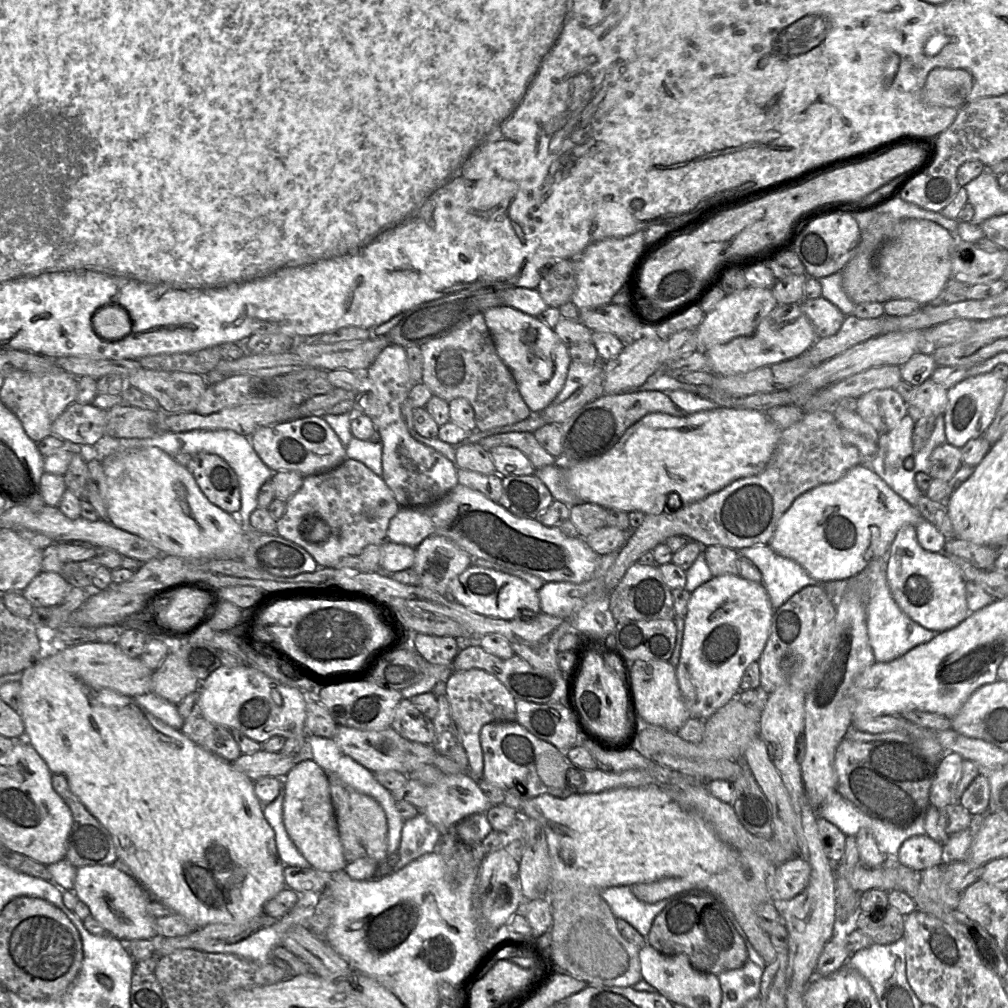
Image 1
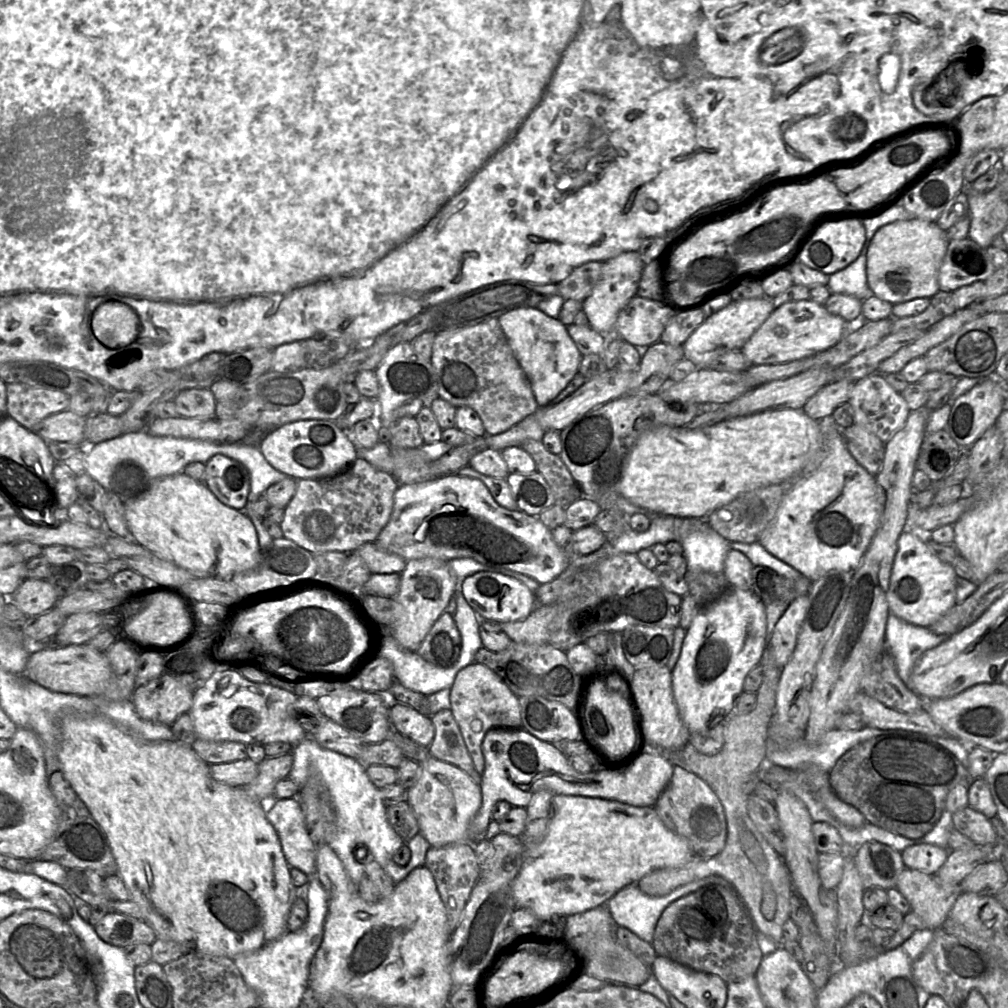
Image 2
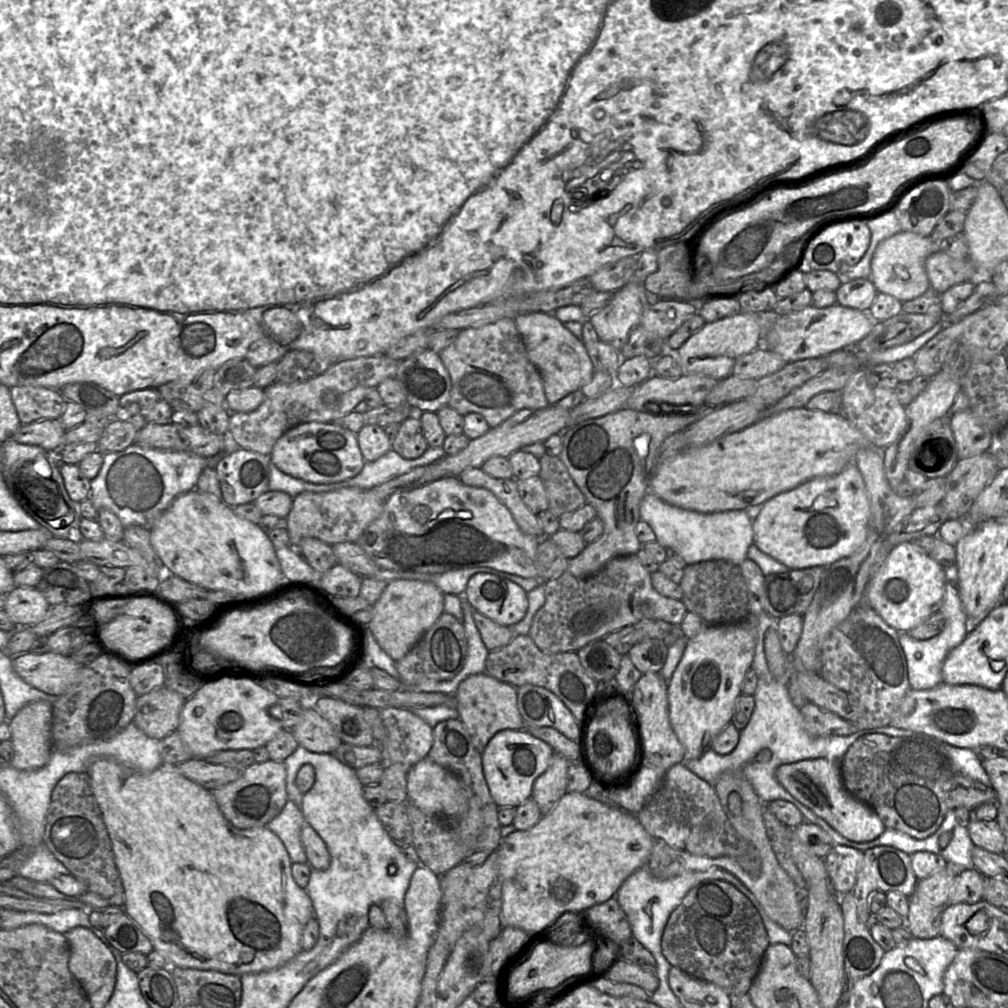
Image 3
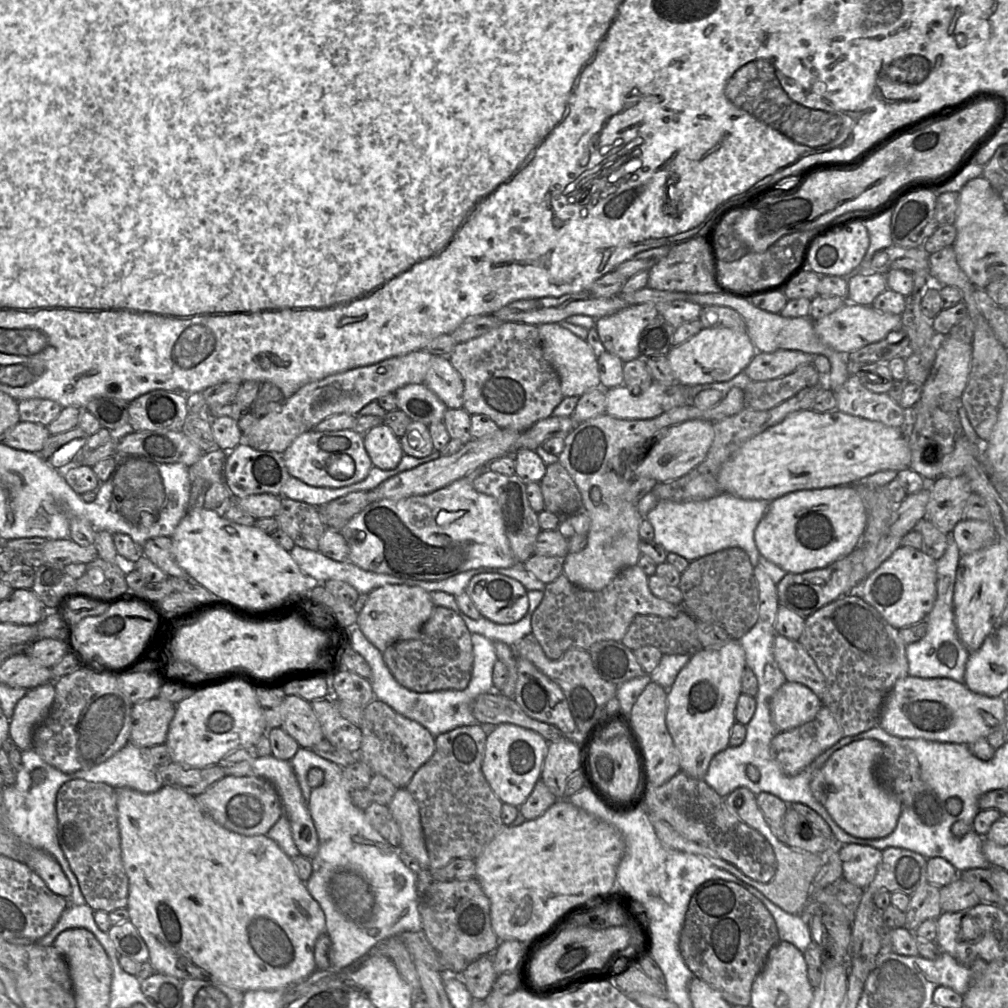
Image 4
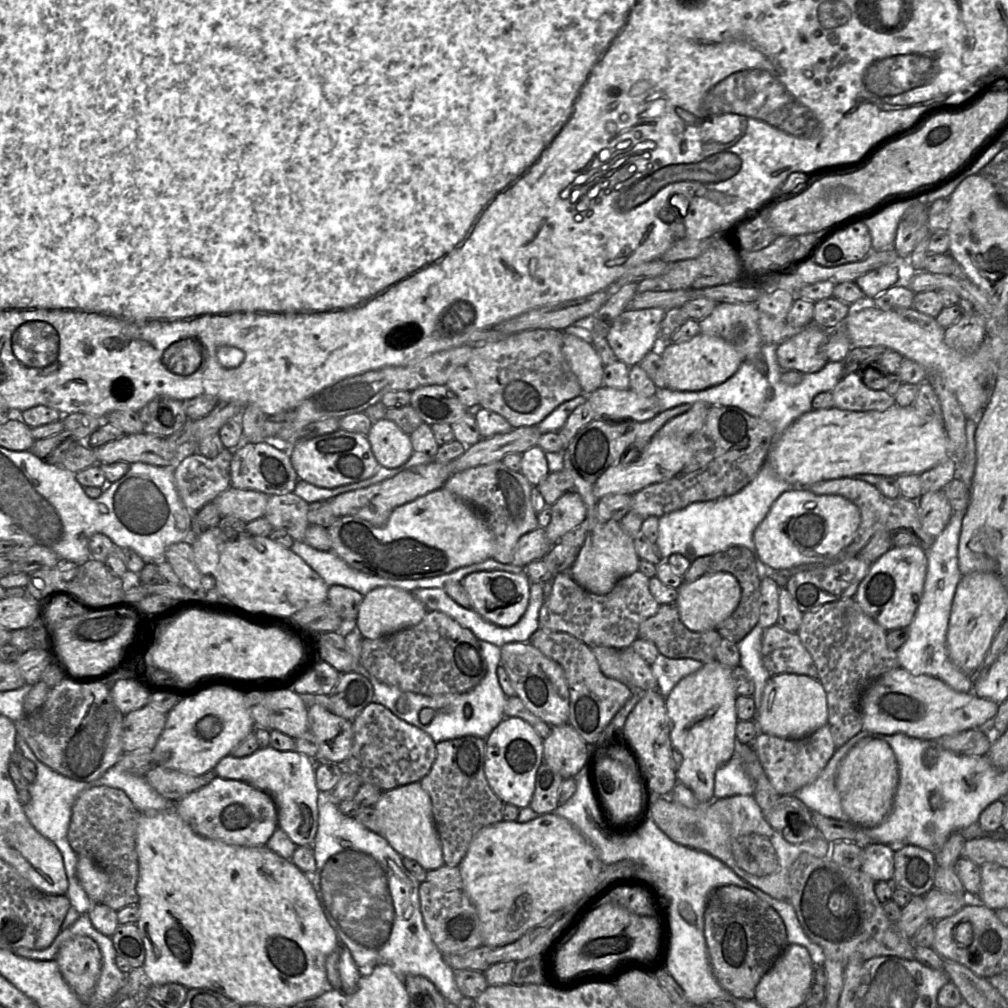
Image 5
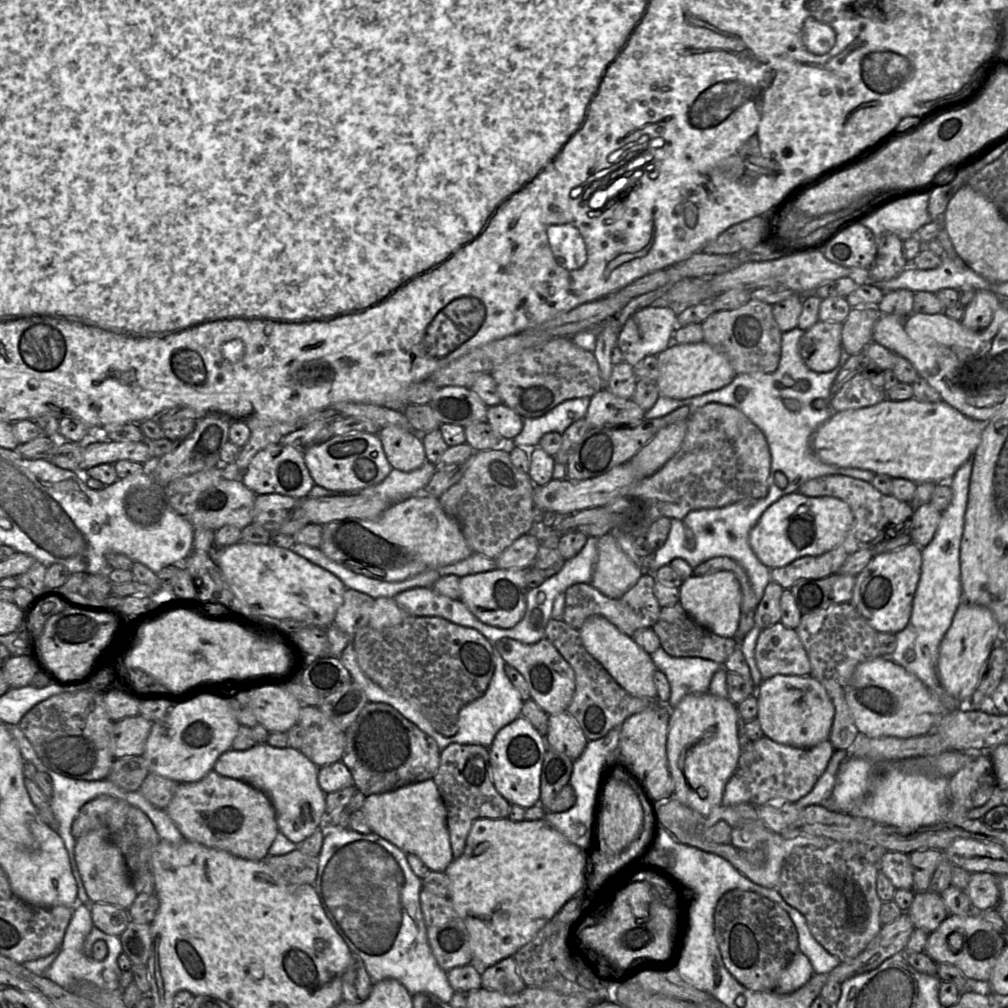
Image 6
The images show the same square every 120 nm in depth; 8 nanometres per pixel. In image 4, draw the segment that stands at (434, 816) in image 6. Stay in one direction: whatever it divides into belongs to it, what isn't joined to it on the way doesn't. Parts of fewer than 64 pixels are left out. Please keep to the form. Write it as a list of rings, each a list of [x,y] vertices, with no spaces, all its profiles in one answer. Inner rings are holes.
[[[405,787],[398,788],[387,806],[400,828],[401,850],[414,857],[421,868],[430,869],[419,807],[412,794]]]

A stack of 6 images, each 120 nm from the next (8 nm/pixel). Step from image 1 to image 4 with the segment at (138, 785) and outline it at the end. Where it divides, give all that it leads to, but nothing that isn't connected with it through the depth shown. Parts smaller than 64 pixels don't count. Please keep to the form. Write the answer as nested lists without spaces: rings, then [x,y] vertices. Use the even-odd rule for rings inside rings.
[[[169,786],[154,793],[141,793],[130,788],[116,788],[118,826],[121,838],[122,862],[129,880],[129,920],[139,931],[149,949],[149,962],[155,972],[172,975],[181,980],[198,978],[223,983],[242,992],[249,990],[286,989],[308,977],[316,970],[313,957],[317,938],[326,933],[325,915],[296,873],[292,859],[267,835],[244,836],[216,823],[203,811],[196,797]]]

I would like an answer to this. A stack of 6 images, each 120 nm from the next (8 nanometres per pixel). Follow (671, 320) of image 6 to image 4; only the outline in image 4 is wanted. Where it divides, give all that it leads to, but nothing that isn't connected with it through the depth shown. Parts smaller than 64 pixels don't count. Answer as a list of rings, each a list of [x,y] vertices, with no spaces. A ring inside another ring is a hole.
[[[653,303],[634,304],[597,318],[594,328],[606,351],[625,363],[640,357],[639,337],[646,326],[659,315],[659,306]]]

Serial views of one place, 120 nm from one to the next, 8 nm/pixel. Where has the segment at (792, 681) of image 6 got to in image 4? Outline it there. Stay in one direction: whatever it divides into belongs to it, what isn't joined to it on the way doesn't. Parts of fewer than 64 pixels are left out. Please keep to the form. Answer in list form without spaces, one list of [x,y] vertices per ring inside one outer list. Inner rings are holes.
[[[786,681],[773,695],[771,718],[778,732],[799,727],[815,718],[822,700],[808,687]]]

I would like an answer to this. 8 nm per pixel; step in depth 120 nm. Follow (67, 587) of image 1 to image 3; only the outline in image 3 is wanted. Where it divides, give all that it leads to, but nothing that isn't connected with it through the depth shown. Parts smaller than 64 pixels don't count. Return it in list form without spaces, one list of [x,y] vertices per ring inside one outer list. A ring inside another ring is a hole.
[[[14,587],[8,594],[4,610],[17,627],[41,622],[51,605],[36,587]]]

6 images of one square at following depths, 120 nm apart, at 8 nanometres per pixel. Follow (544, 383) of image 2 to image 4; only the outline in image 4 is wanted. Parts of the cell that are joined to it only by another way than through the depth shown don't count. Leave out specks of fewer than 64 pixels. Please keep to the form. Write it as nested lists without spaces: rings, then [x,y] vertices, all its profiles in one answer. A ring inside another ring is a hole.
[[[558,323],[536,325],[543,350],[543,355],[557,372],[564,397],[578,396],[588,390],[601,386],[597,356],[586,340],[563,328]]]

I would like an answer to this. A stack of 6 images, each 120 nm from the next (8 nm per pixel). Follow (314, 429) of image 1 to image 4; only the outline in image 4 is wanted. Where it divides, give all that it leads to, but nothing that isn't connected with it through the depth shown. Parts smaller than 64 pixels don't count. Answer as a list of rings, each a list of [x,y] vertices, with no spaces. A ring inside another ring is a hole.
[[[353,429],[318,431],[298,435],[282,453],[289,474],[314,487],[340,488],[365,479],[373,467],[363,435]]]

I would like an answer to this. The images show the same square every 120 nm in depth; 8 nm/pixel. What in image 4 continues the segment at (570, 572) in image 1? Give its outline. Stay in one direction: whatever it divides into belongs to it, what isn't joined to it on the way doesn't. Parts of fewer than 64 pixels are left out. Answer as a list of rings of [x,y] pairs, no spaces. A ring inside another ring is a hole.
[[[463,477],[447,485],[446,487],[438,489],[429,494],[410,496],[401,499],[380,499],[374,501],[348,520],[348,522],[339,530],[339,532],[345,538],[348,544],[350,562],[364,570],[387,574],[398,578],[423,581],[440,581],[459,573],[480,567],[510,568],[517,565],[509,544],[509,540],[505,533],[504,520],[499,503],[494,497],[477,492],[471,484],[470,477]]]

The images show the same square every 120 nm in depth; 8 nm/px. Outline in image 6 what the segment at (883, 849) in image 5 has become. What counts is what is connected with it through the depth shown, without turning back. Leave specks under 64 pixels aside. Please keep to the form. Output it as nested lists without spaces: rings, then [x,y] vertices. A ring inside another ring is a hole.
[[[886,851],[878,867],[889,878],[896,889],[912,890],[913,868],[909,854],[900,851]]]

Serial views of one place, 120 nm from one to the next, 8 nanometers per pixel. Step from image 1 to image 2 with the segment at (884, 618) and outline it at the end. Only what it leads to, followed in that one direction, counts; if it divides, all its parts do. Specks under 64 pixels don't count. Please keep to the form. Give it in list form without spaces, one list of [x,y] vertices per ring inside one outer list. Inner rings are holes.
[[[890,613],[885,629],[884,651],[893,656],[897,672],[906,683],[922,654],[938,646],[949,636],[936,634],[926,627],[913,625]]]

